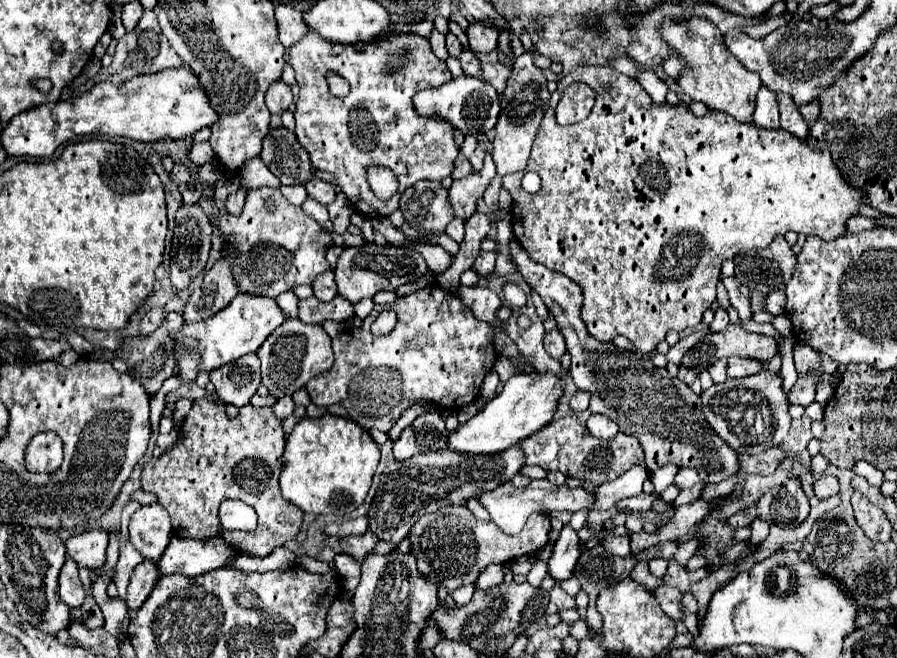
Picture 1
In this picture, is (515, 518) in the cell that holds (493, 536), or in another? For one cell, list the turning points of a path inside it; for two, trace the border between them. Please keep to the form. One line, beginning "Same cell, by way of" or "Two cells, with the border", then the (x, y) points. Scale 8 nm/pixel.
Two cells, with the border (490, 520), (495, 522), (507, 535), (515, 536), (521, 532), (521, 529), (523, 529), (533, 513), (544, 513), (550, 516)

